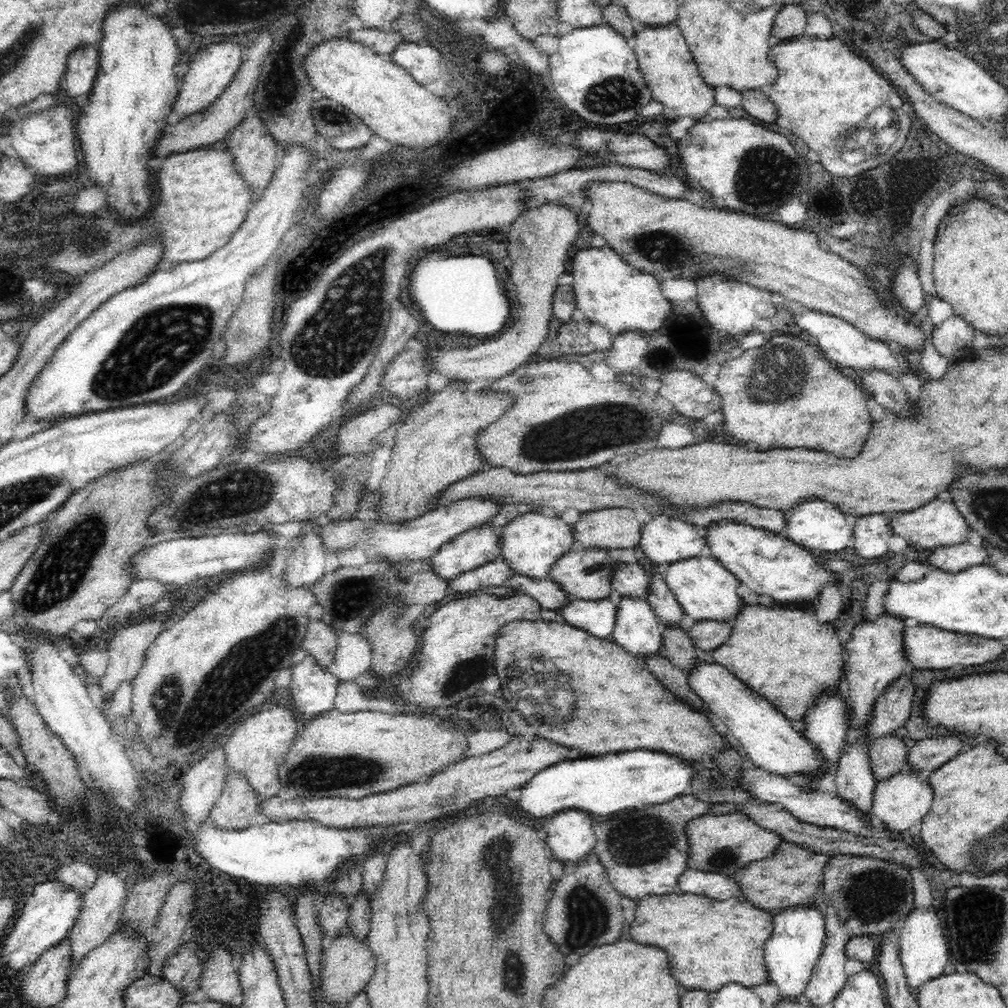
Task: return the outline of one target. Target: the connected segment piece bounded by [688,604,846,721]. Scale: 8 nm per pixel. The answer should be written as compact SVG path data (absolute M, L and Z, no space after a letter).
M744 604L732 622L696 621L689 637L700 650L713 650L716 663L726 667L748 688L763 696L789 720L804 720L812 701L824 691L838 691L840 668L846 659L837 629L831 623L822 624L810 607L767 607Z

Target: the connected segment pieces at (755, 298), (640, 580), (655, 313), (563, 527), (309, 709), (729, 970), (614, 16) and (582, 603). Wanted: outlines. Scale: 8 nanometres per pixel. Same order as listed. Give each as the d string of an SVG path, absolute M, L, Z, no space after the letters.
M723 274L711 275L697 278L694 281L697 287L697 303L708 322L712 322L714 330L726 332L730 336L748 334L757 330L765 320L771 320L776 314L776 306L772 302L772 294L766 290L756 288L754 285L745 284L743 281L732 280Z
M620 563L619 566L614 568L615 574L611 577L611 590L615 597L628 597L628 598L640 598L646 599L648 591L651 591L651 577L648 572L640 565L636 563Z
M612 247L579 250L570 258L569 273L574 277L572 286L558 286L552 302L554 318L568 322L572 311L578 308L592 323L598 323L614 336L627 331L652 334L670 314L671 302L661 293L658 276L648 275L628 264Z
M528 512L515 515L501 528L499 535L502 540L500 559L511 565L516 575L528 576L540 580L551 574L551 566L562 558L563 554L575 548L574 528L555 516L542 515L538 512Z
M308 655L300 664L292 667L291 683L287 688L291 708L295 708L295 711L299 712L300 718L304 722L312 720L314 716L318 716L322 712L328 712L333 708L339 681L327 670L327 667L316 664L313 656Z
M674 894L665 896L646 896L644 899L636 901L636 918L627 924L629 935L632 940L636 940L638 944L648 944L648 946L658 946L662 950L668 952L668 958L670 958L670 970L672 970L672 976L676 978L676 982L684 990L702 990L710 994L720 990L725 984L738 983L744 987L760 986L768 982L768 971L765 970L764 964L764 946L768 940L768 936L772 934L774 923L774 915L771 912L765 911L761 908L756 908L756 905L752 904L749 900L741 896L734 896L731 899L726 899L724 902L720 900L710 900L706 896L692 896L690 894Z
M610 3L603 7L604 24L610 25L626 40L634 37L636 45L633 47L638 59L640 70L652 98L664 105L663 116L675 121L682 117L692 117L700 120L711 106L714 106L714 89L706 84L698 72L693 54L682 36L680 27L672 22L670 24L654 27L636 24L631 16L620 5Z
M614 596L602 600L570 600L557 610L566 624L575 625L592 636L606 638L613 634L616 622L617 603Z

